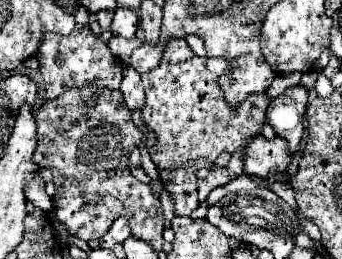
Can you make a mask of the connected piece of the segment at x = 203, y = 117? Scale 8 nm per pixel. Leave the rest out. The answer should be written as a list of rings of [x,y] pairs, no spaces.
[[[185,39],[169,41],[161,63],[143,75],[145,105],[141,109],[143,123],[157,135],[157,143],[149,149],[157,165],[163,187],[175,199],[175,213],[189,217],[197,209],[197,177],[195,171],[211,167],[221,153],[233,155],[251,137],[261,135],[265,111],[271,103],[267,93],[251,93],[239,107],[229,107],[219,77],[231,73],[231,65],[223,57],[197,57]]]

